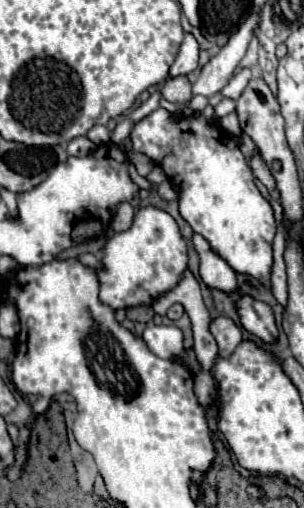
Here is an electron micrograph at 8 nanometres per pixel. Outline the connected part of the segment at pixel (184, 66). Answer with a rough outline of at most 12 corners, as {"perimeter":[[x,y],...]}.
{"perimeter":[[186,33],[170,77],[198,69],[198,41]]}

